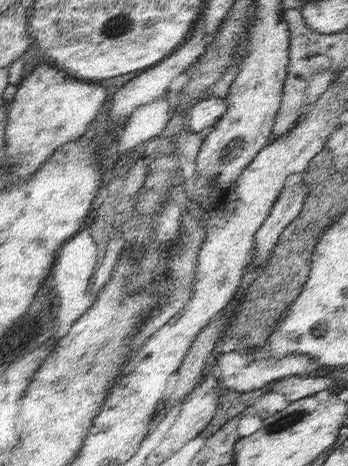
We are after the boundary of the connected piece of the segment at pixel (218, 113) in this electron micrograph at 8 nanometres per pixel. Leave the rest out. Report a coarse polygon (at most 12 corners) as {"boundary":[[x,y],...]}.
{"boundary":[[226,97],[203,98],[188,111],[189,131],[212,129],[227,108]]}

